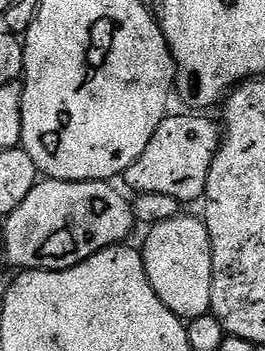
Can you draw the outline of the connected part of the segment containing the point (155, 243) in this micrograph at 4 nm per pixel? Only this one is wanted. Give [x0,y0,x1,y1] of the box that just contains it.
[143,214,213,322]

